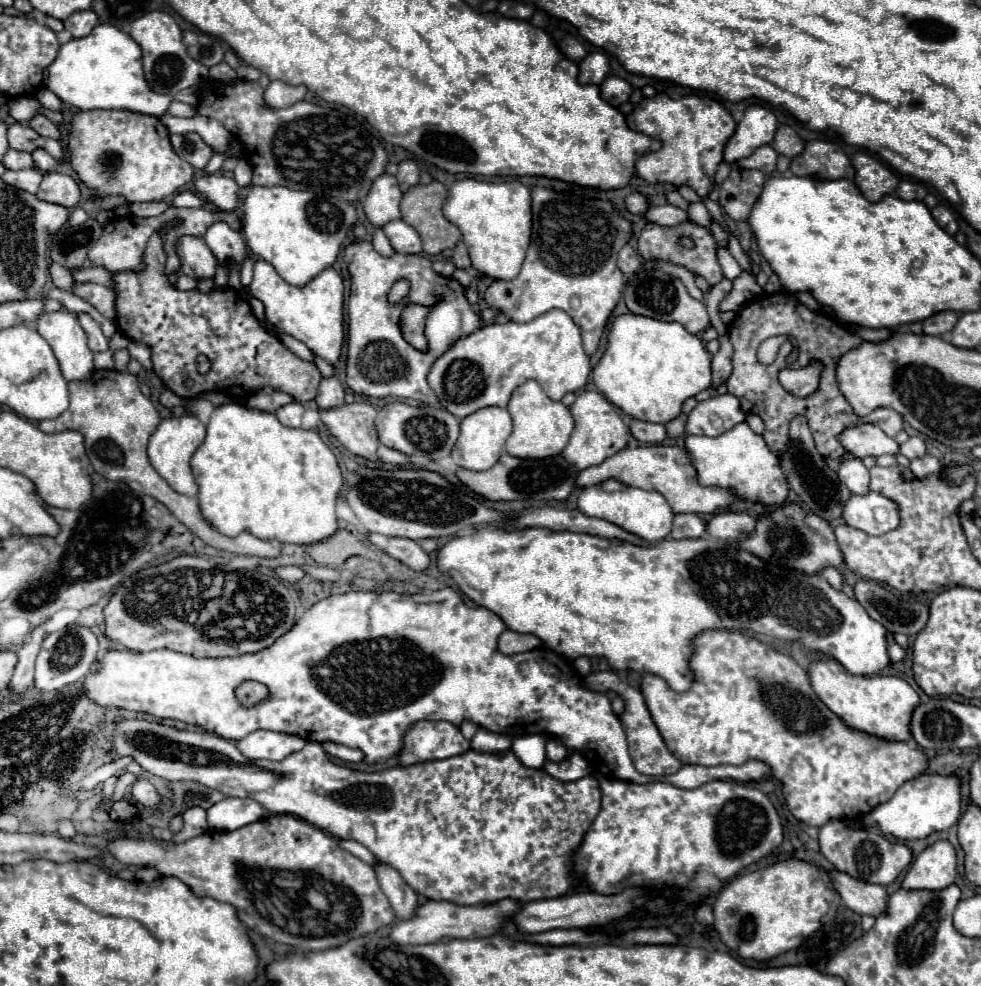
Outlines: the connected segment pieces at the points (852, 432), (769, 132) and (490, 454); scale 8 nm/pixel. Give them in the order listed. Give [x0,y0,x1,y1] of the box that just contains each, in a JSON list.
[[841,424,899,458],[725,106,777,162],[451,406,513,472]]

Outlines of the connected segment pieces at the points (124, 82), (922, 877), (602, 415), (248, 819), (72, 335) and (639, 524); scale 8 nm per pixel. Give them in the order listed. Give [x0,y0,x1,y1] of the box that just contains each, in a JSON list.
[[43,24,173,118],[901,840,957,890],[563,392,629,470],[207,798,265,830],[37,310,95,382],[577,480,673,544]]

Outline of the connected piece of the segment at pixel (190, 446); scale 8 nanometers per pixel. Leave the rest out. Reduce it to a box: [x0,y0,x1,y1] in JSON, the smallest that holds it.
[147,416,205,496]

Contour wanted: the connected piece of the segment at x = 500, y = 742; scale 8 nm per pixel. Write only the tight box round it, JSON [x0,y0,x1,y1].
[471,728,511,752]

